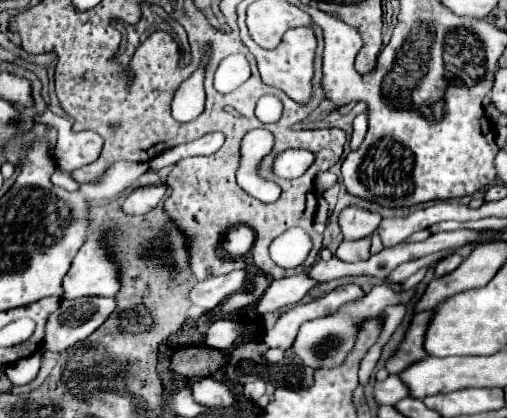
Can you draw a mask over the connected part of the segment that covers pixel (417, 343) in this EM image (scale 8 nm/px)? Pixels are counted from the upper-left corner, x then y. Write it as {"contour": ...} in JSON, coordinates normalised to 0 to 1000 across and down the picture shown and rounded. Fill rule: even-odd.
{"contour":[[[850,744],[815,754],[815,763],[807,773],[807,787],[799,797],[799,811],[787,821],[779,844],[767,859],[759,859],[763,892],[775,892],[775,897],[791,892],[799,878],[807,878],[811,868],[838,854],[834,801],[838,801],[838,782],[842,782],[846,758],[850,758]]]}

